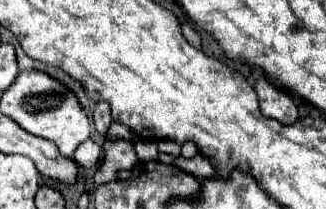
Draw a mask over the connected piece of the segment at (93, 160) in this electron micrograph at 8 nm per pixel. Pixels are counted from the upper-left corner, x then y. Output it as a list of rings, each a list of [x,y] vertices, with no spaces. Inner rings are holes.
[[[86,140],[84,144],[80,144],[78,150],[74,152],[74,160],[86,170],[96,168],[100,164],[100,158],[102,158],[102,148],[92,140]]]

